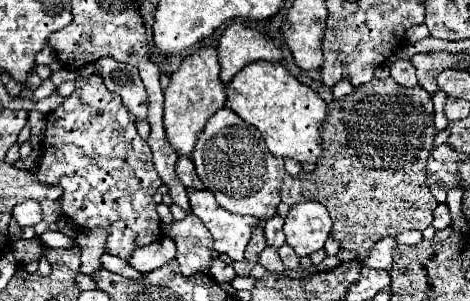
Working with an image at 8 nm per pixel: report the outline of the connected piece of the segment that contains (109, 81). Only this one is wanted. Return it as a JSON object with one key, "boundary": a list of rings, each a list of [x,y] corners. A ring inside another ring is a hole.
{"boundary":[[[100,58],[94,64],[88,64],[84,70],[80,70],[80,76],[88,76],[92,72],[100,72],[104,84],[108,90],[120,94],[124,106],[140,120],[148,116],[148,96],[144,92],[144,84],[138,76],[138,72],[130,64],[120,64],[112,58]]]}

